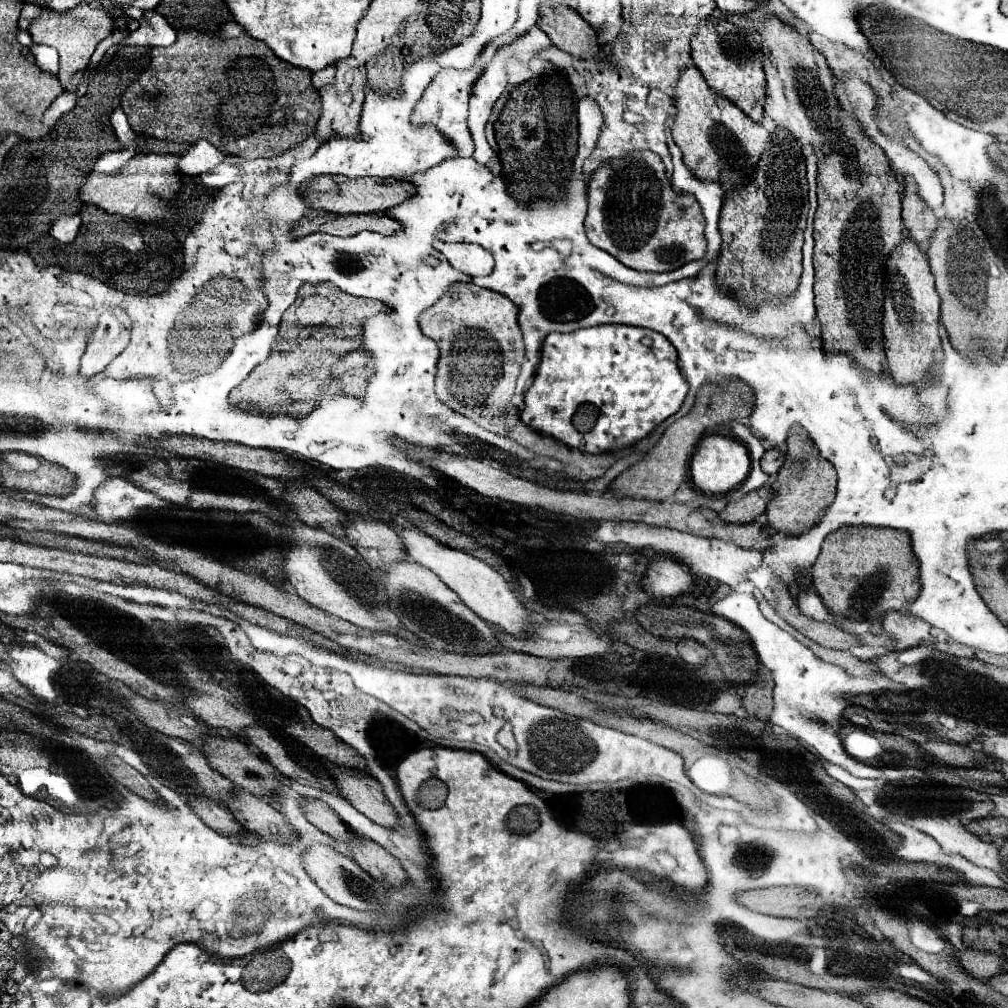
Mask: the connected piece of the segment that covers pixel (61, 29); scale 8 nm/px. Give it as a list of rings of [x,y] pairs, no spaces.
[[[85,3],[77,5],[69,13],[43,11],[41,17],[37,17],[29,27],[29,33],[31,33],[31,37],[36,44],[51,45],[51,47],[57,49],[57,53],[59,53],[59,73],[57,73],[57,77],[59,77],[61,85],[65,87],[65,91],[75,91],[77,89],[77,85],[73,85],[73,75],[77,71],[83,71],[89,65],[89,59],[91,59],[97,43],[113,31],[115,31],[115,21],[111,19],[111,15],[103,7],[91,9]]]

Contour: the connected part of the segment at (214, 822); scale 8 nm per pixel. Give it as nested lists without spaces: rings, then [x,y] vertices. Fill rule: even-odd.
[[[207,801],[191,803],[191,805],[193,805],[193,811],[195,811],[209,827],[213,827],[219,835],[237,837],[237,835],[243,831],[241,823],[237,823],[237,819],[233,817],[233,813],[231,813],[225,805],[219,807],[219,803],[215,803],[215,801],[213,801],[213,809],[211,809],[211,803],[207,803]]]

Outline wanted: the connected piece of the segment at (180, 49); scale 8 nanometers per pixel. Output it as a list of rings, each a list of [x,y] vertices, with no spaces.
[[[179,31],[177,33],[177,41],[169,47],[155,47],[151,51],[151,59],[149,65],[145,69],[141,69],[137,73],[135,83],[131,83],[125,93],[121,95],[121,107],[129,119],[129,125],[135,133],[145,135],[145,137],[155,137],[155,139],[163,139],[163,141],[177,141],[177,143],[197,143],[201,139],[209,141],[211,145],[215,145],[219,151],[235,155],[235,157],[243,157],[243,159],[255,159],[255,157],[273,157],[279,153],[285,153],[287,149],[293,149],[295,145],[303,143],[313,131],[315,125],[319,121],[321,115],[321,97],[319,91],[313,87],[311,83],[311,73],[307,69],[299,69],[291,63],[281,61],[265,43],[255,41],[253,37],[245,35],[239,39],[219,39],[219,37],[211,37],[207,33],[199,33],[199,31]]]

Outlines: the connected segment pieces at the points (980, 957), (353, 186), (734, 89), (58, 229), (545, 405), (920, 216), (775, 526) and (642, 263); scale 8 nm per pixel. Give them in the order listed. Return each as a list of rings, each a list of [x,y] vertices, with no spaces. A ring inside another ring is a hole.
[[[961,949],[955,953],[955,957],[959,959],[959,963],[963,965],[963,971],[967,971],[969,975],[987,981],[989,977],[1005,971],[1003,969],[1003,959],[995,953],[983,953],[983,951],[975,951],[975,949]]]
[[[332,176],[332,178],[336,181],[333,190],[325,193],[311,193],[305,197],[305,201],[313,209],[323,209],[329,213],[383,213],[401,205],[405,199],[409,199],[415,193],[413,183],[403,179],[381,179],[381,177],[348,179],[344,176]]]
[[[705,19],[701,21],[693,41],[691,41],[691,57],[695,67],[705,77],[707,85],[737,105],[747,117],[753,121],[763,119],[763,103],[765,103],[765,71],[763,71],[763,53],[759,51],[759,43],[751,33],[743,33],[739,27],[729,21]]]
[[[71,215],[71,217],[63,217],[59,221],[53,223],[51,227],[51,237],[57,239],[59,243],[71,243],[75,237],[77,237],[77,231],[79,231],[79,225],[81,225],[81,219],[79,215]]]
[[[597,325],[573,333],[547,335],[533,385],[525,393],[521,421],[543,435],[551,435],[567,447],[583,453],[605,453],[629,447],[651,433],[667,417],[675,415],[687,397],[687,381],[677,367],[675,347],[657,331],[629,325]]]
[[[907,181],[903,197],[903,225],[907,235],[919,245],[921,251],[929,249],[933,231],[937,229],[937,219],[933,211],[919,199],[915,185]]]
[[[801,429],[791,431],[789,439],[787,439],[785,463],[771,483],[773,497],[765,511],[767,529],[771,533],[781,531],[789,537],[807,533],[811,527],[815,527],[823,519],[825,511],[833,503],[835,483],[837,483],[837,473],[835,473],[833,465],[829,465],[829,461],[825,461],[817,453],[817,447],[813,445],[813,441],[809,441],[805,437],[805,433],[801,433]]]
[[[635,151],[621,161],[613,161],[611,167],[593,173],[593,179],[589,181],[589,213],[585,217],[589,241],[635,271],[663,273],[701,259],[707,249],[703,229],[705,221],[701,221],[701,209],[697,209],[693,197],[685,197],[671,189],[661,159],[651,151]]]

